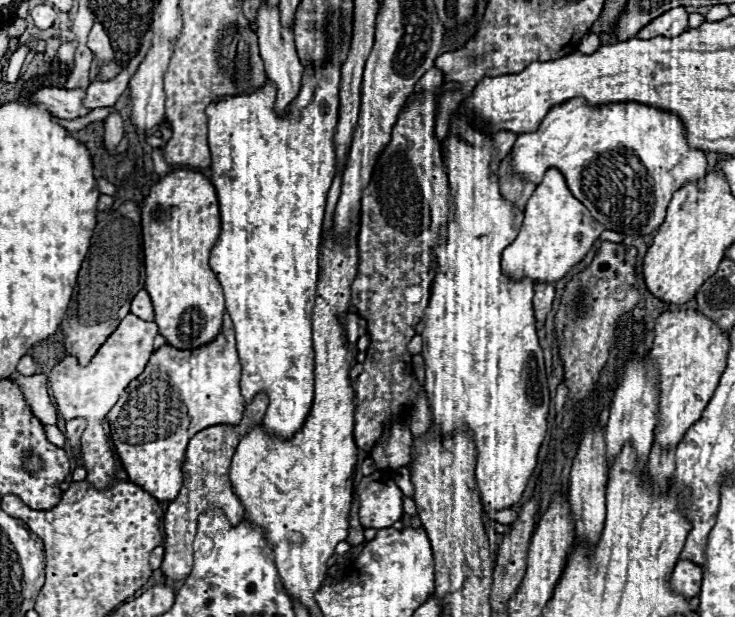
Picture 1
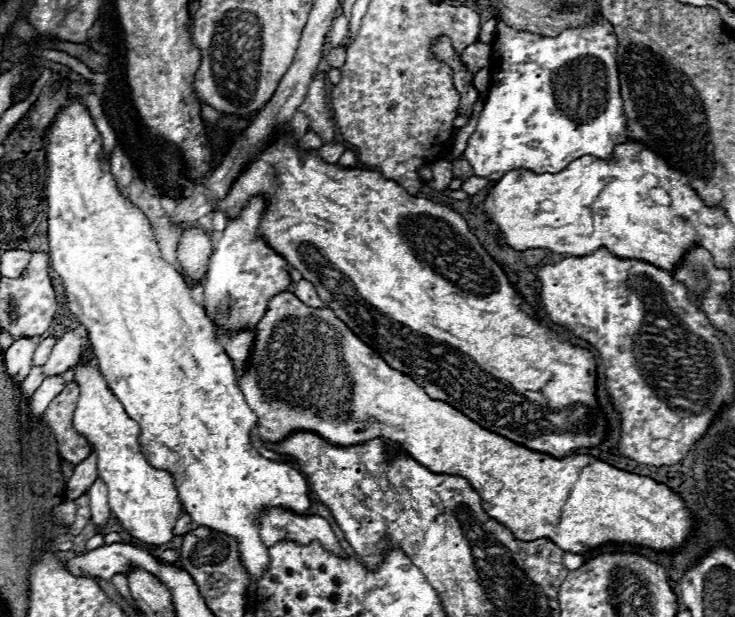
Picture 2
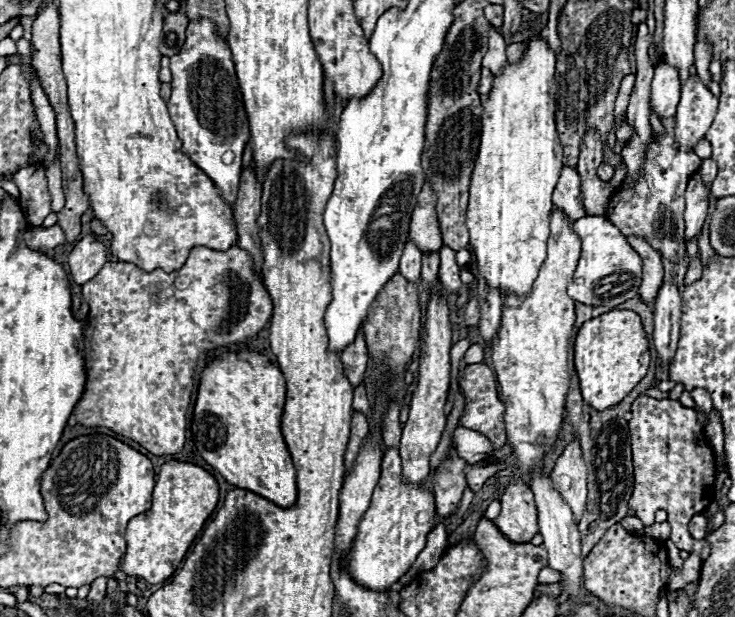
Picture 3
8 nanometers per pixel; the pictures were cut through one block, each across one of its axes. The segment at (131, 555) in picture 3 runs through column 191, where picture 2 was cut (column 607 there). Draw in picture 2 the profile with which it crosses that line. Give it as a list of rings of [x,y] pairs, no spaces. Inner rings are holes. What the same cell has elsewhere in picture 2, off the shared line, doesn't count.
[[[292,292],[278,294],[268,304],[268,312],[256,326],[252,356],[246,370],[238,376],[238,386],[258,418],[258,434],[264,442],[282,444],[292,432],[302,430],[314,432],[342,448],[364,444],[374,438],[398,444],[402,452],[430,472],[466,478],[480,494],[486,514],[508,526],[520,540],[550,538],[564,552],[582,556],[602,546],[620,544],[676,554],[696,532],[696,518],[686,502],[668,486],[646,476],[618,470],[590,454],[554,458],[484,430],[446,402],[428,398],[412,378],[390,368],[382,356],[364,344],[330,308],[310,308]]]

